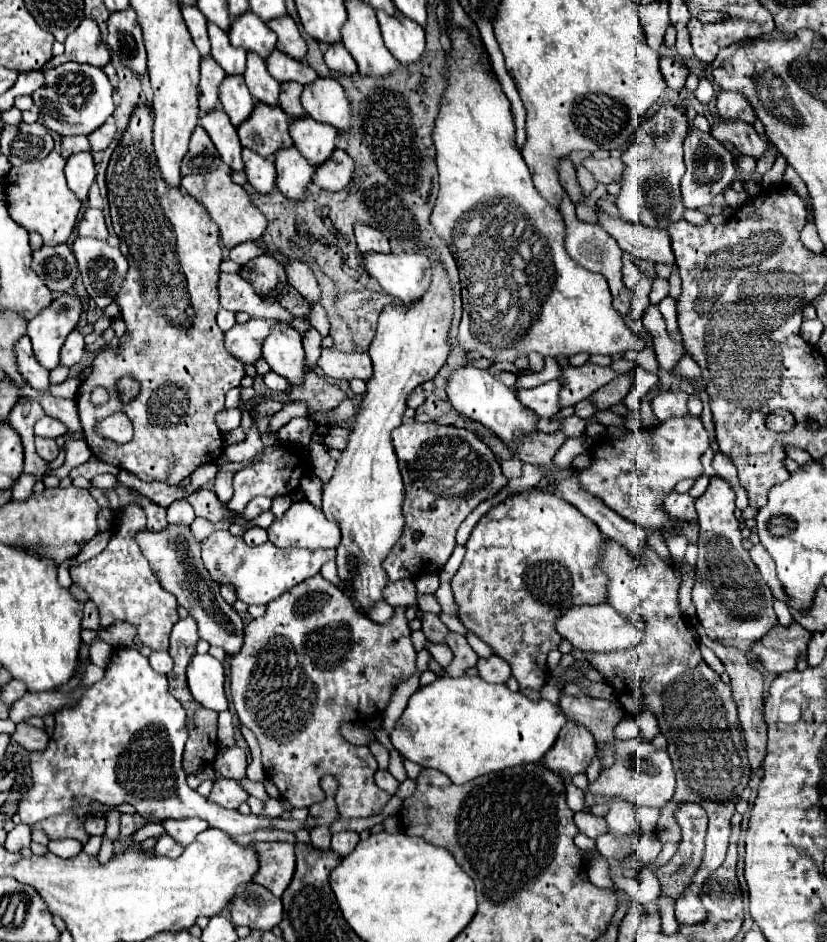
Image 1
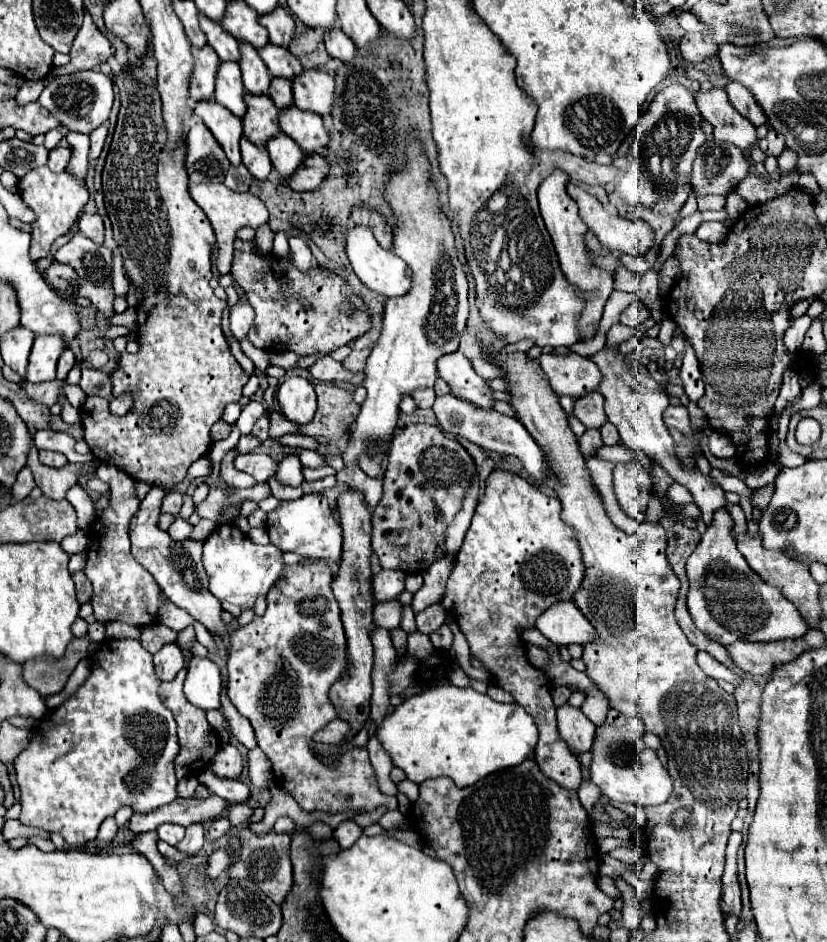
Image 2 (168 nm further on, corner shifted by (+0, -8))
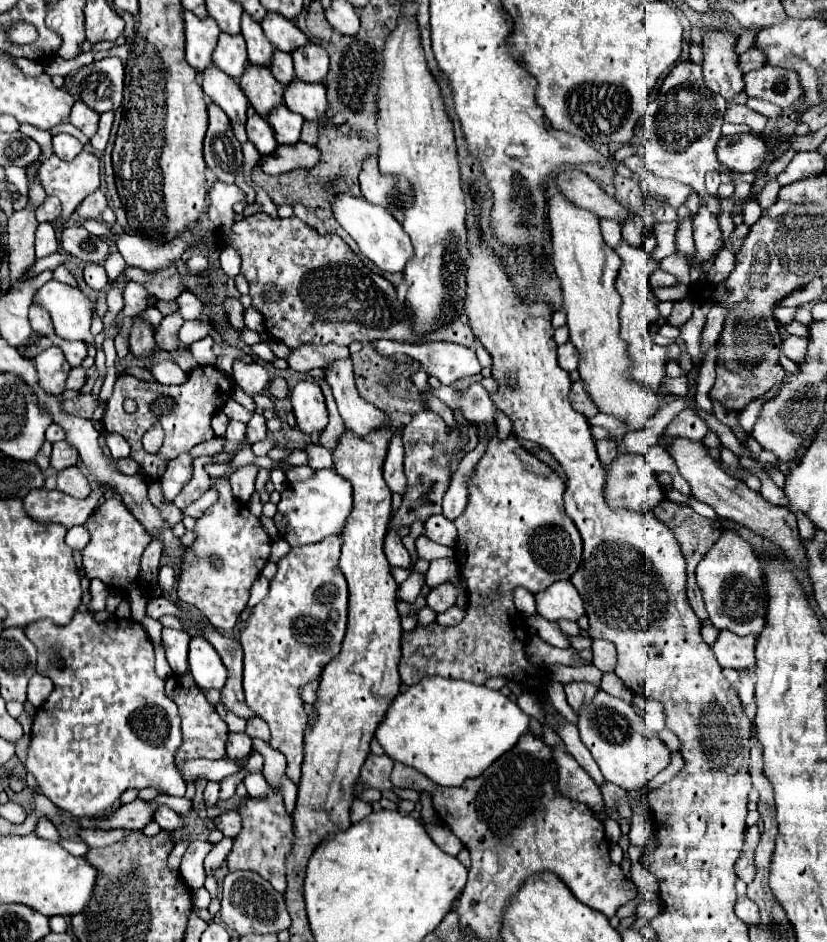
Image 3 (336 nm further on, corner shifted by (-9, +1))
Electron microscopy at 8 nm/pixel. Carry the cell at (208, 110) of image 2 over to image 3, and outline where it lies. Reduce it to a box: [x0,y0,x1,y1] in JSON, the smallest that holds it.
[201,63,249,143]

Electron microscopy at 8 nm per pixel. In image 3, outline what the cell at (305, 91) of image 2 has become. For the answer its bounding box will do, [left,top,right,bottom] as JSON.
[293,41,329,83]

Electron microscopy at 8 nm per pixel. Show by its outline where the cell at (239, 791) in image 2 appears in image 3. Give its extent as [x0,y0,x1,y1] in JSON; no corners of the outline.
[175,759,239,783]

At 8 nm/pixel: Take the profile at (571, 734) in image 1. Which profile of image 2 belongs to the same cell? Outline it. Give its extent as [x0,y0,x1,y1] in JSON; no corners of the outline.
[556,704,596,756]

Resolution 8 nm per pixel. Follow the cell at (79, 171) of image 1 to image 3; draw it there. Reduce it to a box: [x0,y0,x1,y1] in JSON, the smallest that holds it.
[69,97,99,139]

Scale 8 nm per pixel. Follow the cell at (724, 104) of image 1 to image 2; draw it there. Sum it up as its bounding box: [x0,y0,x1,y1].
[726,82,766,126]

